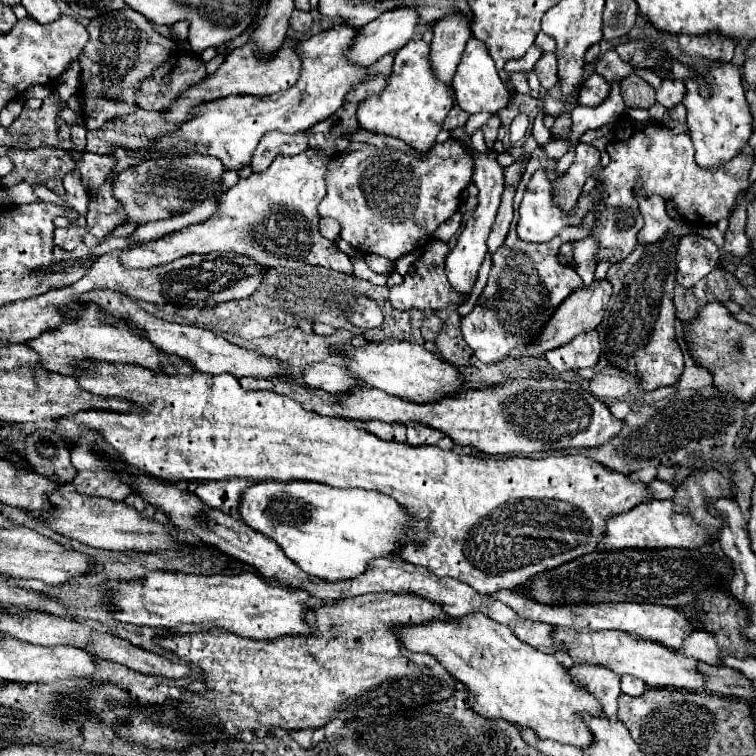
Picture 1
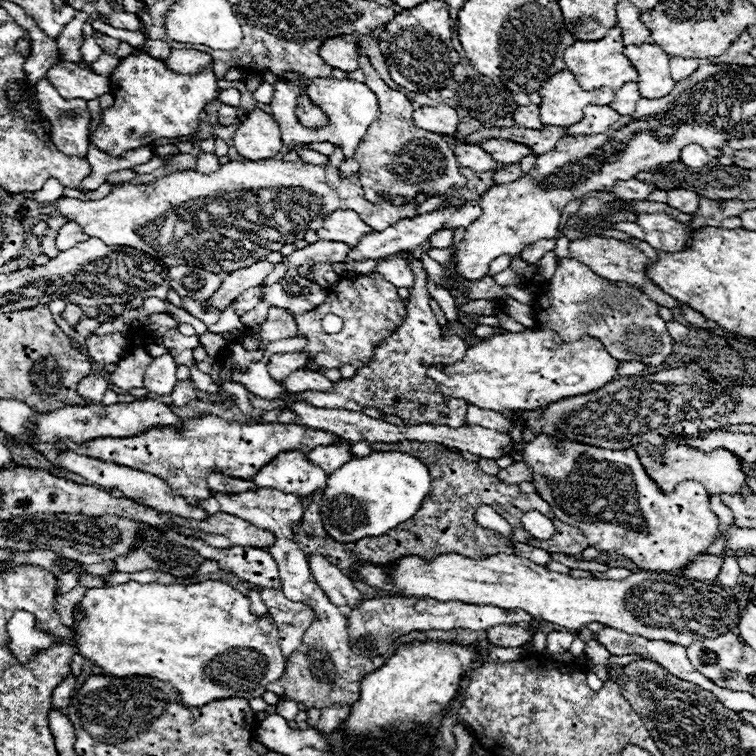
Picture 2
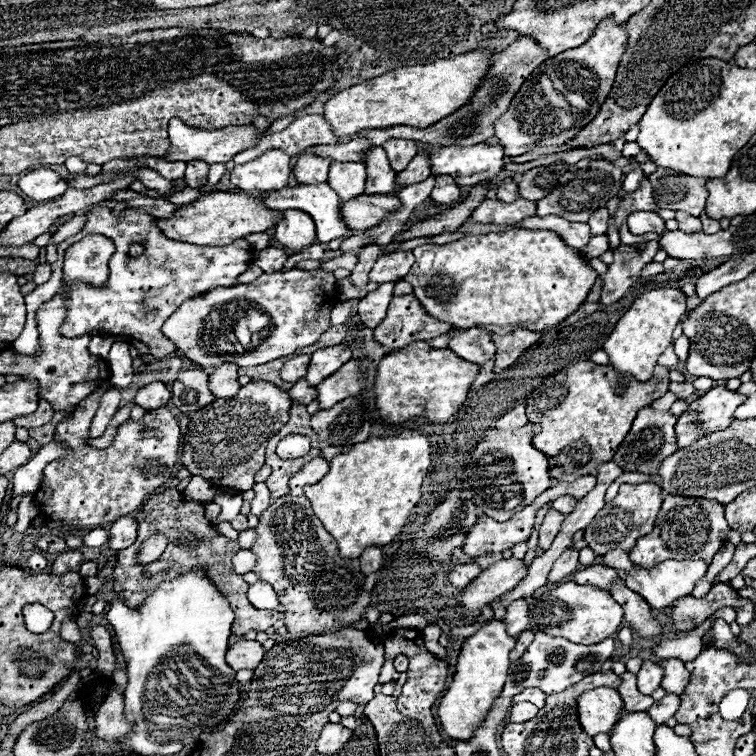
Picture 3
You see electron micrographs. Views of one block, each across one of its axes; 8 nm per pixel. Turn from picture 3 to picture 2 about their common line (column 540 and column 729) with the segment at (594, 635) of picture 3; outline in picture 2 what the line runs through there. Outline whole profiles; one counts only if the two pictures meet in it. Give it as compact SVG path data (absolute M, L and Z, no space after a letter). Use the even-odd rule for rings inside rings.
M442 554L432 562L420 558L402 558L398 566L384 572L372 564L354 566L360 578L378 590L388 590L398 596L430 596L442 602L460 600L466 604L494 604L504 610L526 610L534 618L542 618L546 622L554 622L568 630L584 628L588 622L600 622L604 626L616 628L626 634L638 634L648 640L674 640L674 644L692 644L694 640L702 640L702 636L722 636L738 626L740 620L740 604L728 594L722 586L702 584L700 580L686 580L684 576L672 576L668 572L634 572L624 580L598 580L598 578L572 578L568 574L552 572L546 566L538 566L516 554L494 554L484 560L470 560L460 554Z

